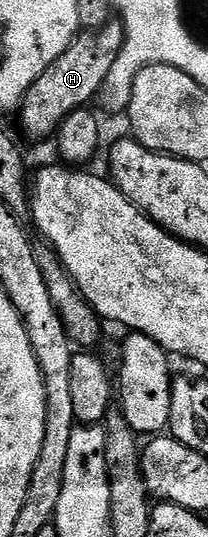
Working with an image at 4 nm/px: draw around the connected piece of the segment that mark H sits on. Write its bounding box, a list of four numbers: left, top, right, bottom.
[17,21,123,139]

